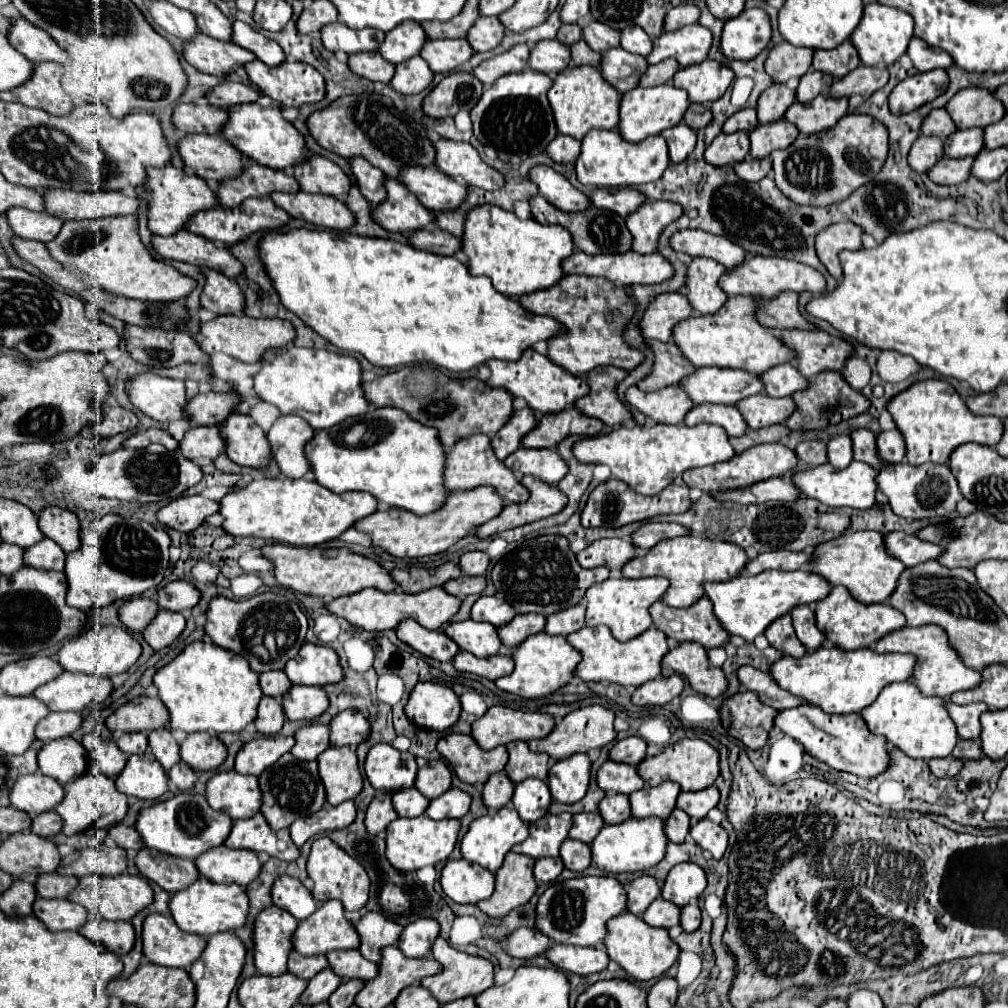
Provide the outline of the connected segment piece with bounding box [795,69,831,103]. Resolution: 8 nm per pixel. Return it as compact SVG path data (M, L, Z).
M807 71L801 81L799 81L799 87L797 87L797 101L799 103L809 103L811 99L815 99L819 93L823 93L831 81L823 81L825 75L821 71Z

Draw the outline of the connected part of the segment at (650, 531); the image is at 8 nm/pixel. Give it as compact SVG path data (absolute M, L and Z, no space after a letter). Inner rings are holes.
M643 523L633 535L633 543L638 550L647 553L649 547L655 547L661 539L673 539L681 535L689 535L689 529L677 523Z

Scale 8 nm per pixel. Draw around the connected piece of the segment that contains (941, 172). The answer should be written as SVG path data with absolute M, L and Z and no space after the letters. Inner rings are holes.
M943 157L941 163L935 163L927 171L927 175L937 185L959 185L969 177L971 165L973 165L973 157L963 157L963 159Z

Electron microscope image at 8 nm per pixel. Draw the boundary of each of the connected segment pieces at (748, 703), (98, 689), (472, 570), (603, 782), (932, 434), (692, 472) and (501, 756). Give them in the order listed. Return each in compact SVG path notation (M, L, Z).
M741 691L721 707L721 719L729 735L749 749L761 749L767 745L775 717L777 711L763 705L755 691Z
M63 671L33 695L41 699L49 711L83 711L89 703L103 703L111 691L113 685L105 677Z
M471 551L459 559L459 567L467 575L485 575L489 567L489 555L485 551Z
M605 761L597 771L597 785L605 793L623 793L631 795L637 789L643 789L643 781L637 775L633 765L617 763L617 761Z
M927 379L911 385L907 391L889 401L887 411L893 415L897 429L905 437L907 461L911 465L923 465L927 461L947 465L951 453L959 445L979 443L995 447L995 443L1001 441L1003 435L1003 419L973 415L955 387L943 379Z
M771 443L771 445L755 445L747 451L743 451L741 455L735 455L729 463L717 463L717 465L709 465L709 467L701 467L701 469L689 469L683 473L683 481L689 487L701 489L705 493L719 493L719 491L731 491L731 489L743 489L749 487L757 481L765 481L771 477L783 477L787 471L793 471L795 465L799 463L795 451L791 451L789 447L781 445L781 443Z
M449 733L441 737L437 751L451 763L457 777L471 785L483 785L489 775L503 771L509 757L503 745L491 751L483 751L471 735L461 733Z

